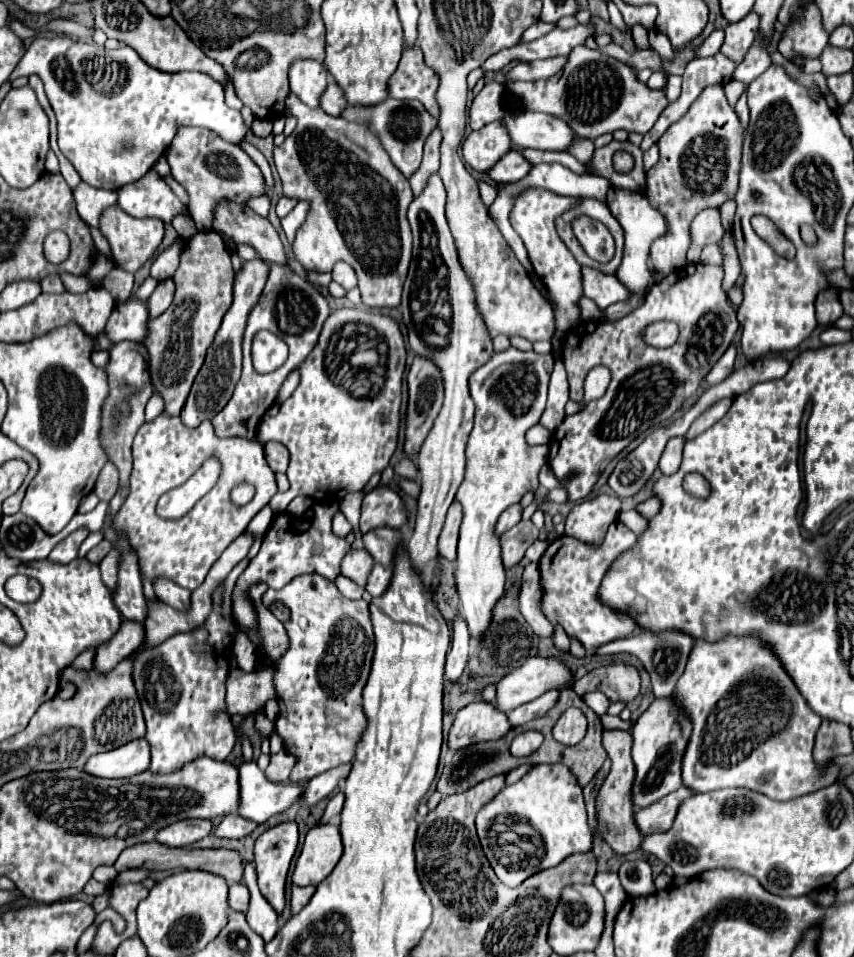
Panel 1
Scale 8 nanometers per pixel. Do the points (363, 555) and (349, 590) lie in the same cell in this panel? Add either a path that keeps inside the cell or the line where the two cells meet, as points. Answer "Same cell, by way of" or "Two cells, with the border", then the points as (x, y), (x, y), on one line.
Two cells, with the border (341, 575), (350, 578), (351, 580), (353, 580), (355, 584), (360, 584), (362, 587), (365, 587)

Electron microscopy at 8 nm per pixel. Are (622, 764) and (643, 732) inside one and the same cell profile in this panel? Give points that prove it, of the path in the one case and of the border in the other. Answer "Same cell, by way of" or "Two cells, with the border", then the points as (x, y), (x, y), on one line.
Two cells, with the border (631, 730), (633, 737), (631, 756), (635, 765), (635, 779), (631, 788), (634, 811)

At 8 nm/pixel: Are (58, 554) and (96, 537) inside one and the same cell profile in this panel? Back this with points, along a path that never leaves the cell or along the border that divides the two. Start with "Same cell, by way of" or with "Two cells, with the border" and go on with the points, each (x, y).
Two cells, with the border (78, 557), (81, 544), (83, 543), (83, 540), (87, 538), (90, 532)

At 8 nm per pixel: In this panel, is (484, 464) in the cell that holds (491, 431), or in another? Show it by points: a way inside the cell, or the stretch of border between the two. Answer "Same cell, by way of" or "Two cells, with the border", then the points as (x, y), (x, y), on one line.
Same cell, by way of (484, 448)

